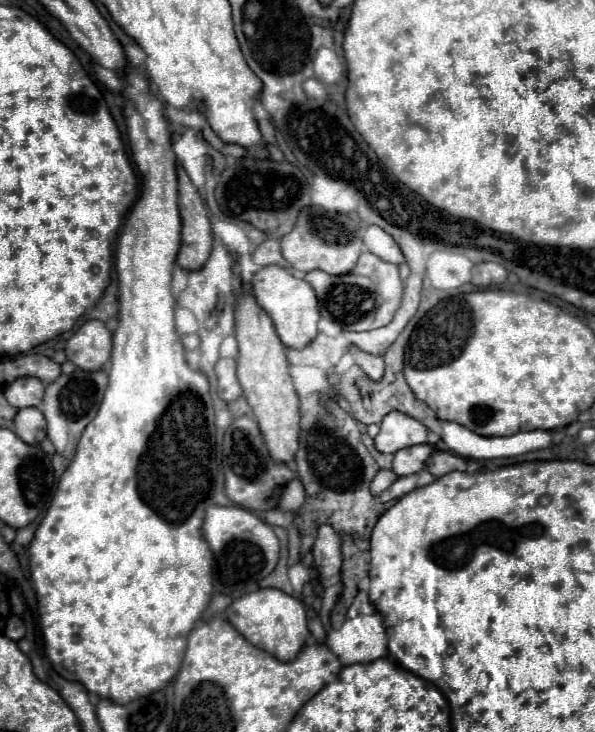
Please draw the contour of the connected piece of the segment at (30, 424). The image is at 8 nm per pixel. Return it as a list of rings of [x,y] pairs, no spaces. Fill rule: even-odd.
[[[35,407],[19,409],[15,415],[15,433],[29,445],[41,443],[45,439],[45,417]]]

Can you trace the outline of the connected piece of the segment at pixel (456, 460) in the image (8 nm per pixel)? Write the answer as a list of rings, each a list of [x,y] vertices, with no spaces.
[[[439,449],[427,461],[427,469],[433,477],[441,477],[441,475],[451,473],[451,471],[465,471],[467,469],[467,459]]]

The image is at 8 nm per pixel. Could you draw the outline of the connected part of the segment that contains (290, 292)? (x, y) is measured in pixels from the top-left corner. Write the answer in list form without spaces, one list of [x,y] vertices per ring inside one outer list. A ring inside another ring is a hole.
[[[263,267],[253,275],[253,295],[257,297],[257,303],[271,315],[279,339],[285,343],[285,357],[291,349],[303,349],[311,339],[315,339],[317,321],[321,317],[319,313],[319,301],[313,291],[313,287],[305,279],[297,279],[291,275],[289,269],[283,267]]]

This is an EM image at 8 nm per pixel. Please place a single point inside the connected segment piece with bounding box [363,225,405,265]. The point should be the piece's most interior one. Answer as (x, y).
(378, 241)

